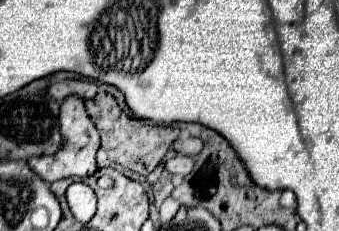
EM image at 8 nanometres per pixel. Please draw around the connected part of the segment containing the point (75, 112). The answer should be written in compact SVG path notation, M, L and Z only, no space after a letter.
M67 97L61 103L61 111L59 111L59 129L61 129L61 149L53 155L43 155L43 157L35 157L29 159L29 167L41 175L43 181L53 183L65 177L89 177L97 171L95 165L95 153L99 149L99 133L95 129L95 125L91 123L91 119L87 119L85 115L85 107L83 101L77 97Z

